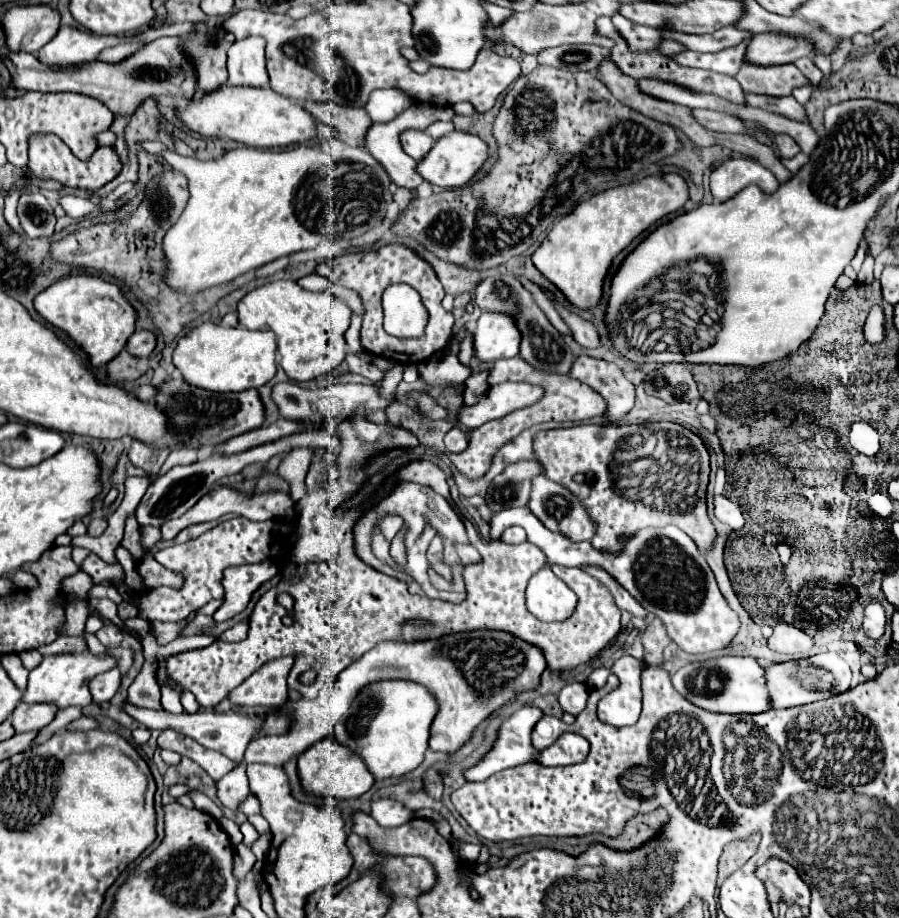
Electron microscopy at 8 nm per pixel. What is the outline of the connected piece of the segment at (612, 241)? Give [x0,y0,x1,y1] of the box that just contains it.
[533,173,689,309]

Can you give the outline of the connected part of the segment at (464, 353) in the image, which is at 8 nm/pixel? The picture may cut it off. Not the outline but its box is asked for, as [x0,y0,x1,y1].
[457,331,474,365]

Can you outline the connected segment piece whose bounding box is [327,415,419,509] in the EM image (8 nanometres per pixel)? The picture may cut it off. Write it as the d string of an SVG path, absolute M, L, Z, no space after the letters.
M353 415L353 419L345 419L343 423L337 425L337 433L339 433L339 439L341 439L341 447L339 447L339 455L337 455L337 465L329 467L329 469L333 469L333 493L329 493L329 499L327 499L327 505L331 509L335 509L347 497L351 497L355 493L355 489L363 483L365 475L361 473L361 465L365 463L367 457L375 455L377 449L415 447L419 443L417 435L413 431L405 429L403 425L373 423L365 415Z

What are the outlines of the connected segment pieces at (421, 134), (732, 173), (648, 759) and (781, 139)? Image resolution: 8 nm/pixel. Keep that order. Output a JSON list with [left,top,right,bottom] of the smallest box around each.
[[399,129,433,161],[711,159,779,201],[451,666,704,844],[775,135,801,159]]

